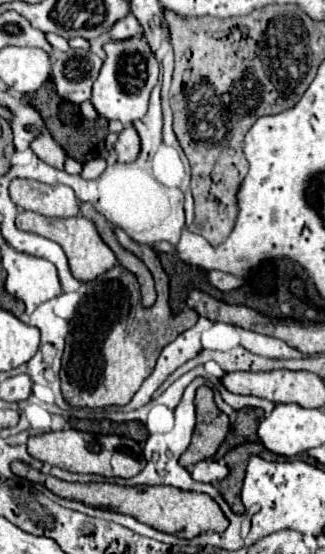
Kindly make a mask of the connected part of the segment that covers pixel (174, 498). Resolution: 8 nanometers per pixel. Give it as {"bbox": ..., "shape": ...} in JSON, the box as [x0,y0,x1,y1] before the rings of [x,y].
{"bbox":[22,468,228,538],"shape":[[[24,468],[22,470],[26,480],[30,482],[38,482],[42,486],[46,486],[50,492],[54,492],[60,498],[68,498],[68,500],[78,500],[84,502],[88,506],[94,508],[104,508],[104,510],[114,510],[120,514],[128,514],[132,518],[136,518],[138,522],[144,522],[160,532],[166,534],[176,534],[178,538],[194,538],[202,532],[224,532],[228,528],[228,518],[224,516],[224,512],[220,510],[220,506],[208,496],[208,494],[196,494],[196,492],[184,492],[172,486],[114,486],[114,484],[98,484],[98,482],[90,482],[90,484],[78,484],[78,482],[64,482],[58,480],[54,476],[46,476],[34,468]]]}

